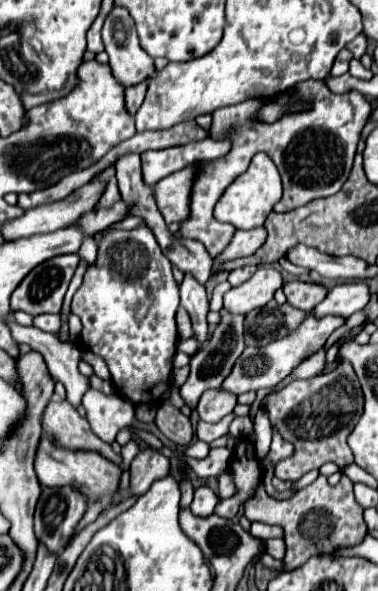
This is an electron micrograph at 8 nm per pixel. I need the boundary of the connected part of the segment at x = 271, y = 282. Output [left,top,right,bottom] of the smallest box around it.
[224,266,282,316]

